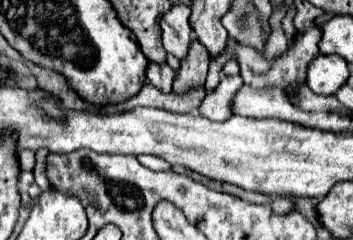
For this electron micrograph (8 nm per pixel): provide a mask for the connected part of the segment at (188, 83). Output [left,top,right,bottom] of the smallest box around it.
[172,39,210,93]

